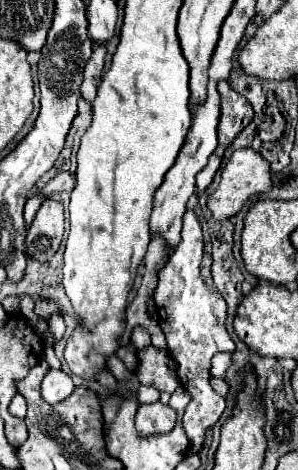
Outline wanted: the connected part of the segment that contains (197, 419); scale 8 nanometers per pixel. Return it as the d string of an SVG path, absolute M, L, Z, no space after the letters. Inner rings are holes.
M187 210L183 216L181 242L177 250L171 254L169 262L159 272L155 306L159 314L159 326L167 336L167 352L177 364L177 376L185 386L185 390L193 396L183 416L183 426L185 426L185 432L189 434L193 452L199 452L205 440L205 432L219 420L219 416L225 410L225 398L219 396L209 386L211 358L217 352L235 350L235 344L225 328L227 304L221 294L207 288L199 278L201 256L203 256L203 230L197 214L193 210Z

